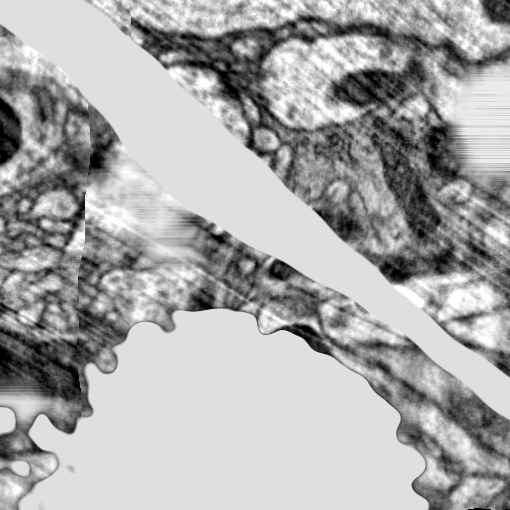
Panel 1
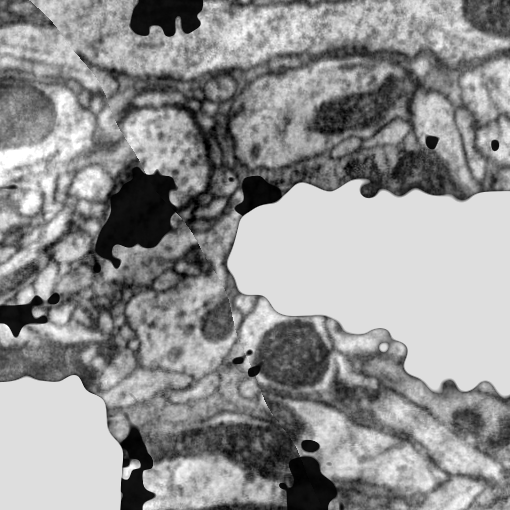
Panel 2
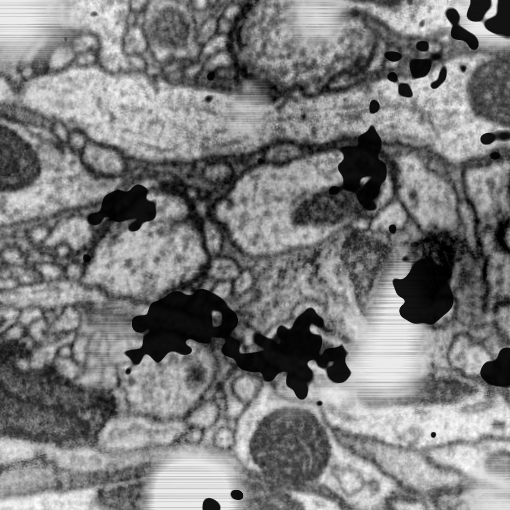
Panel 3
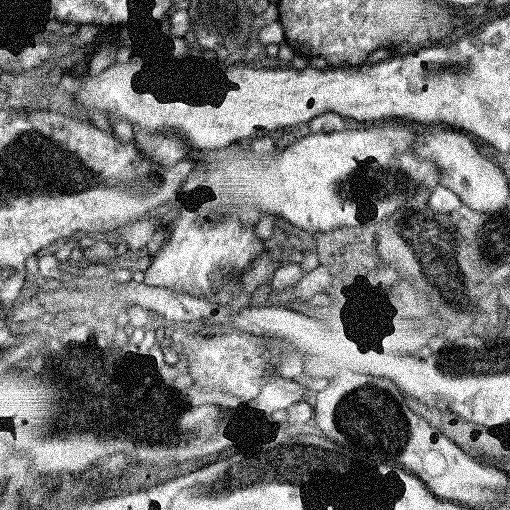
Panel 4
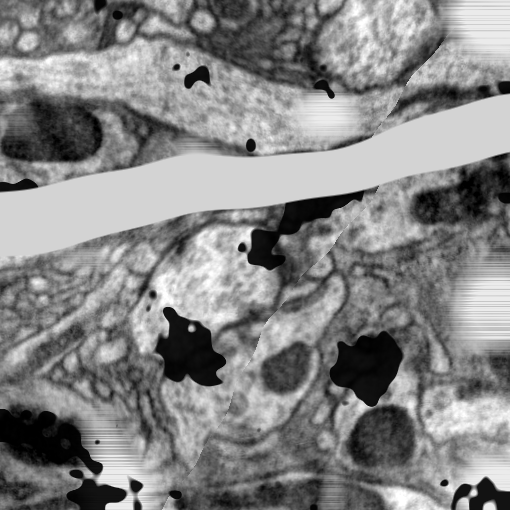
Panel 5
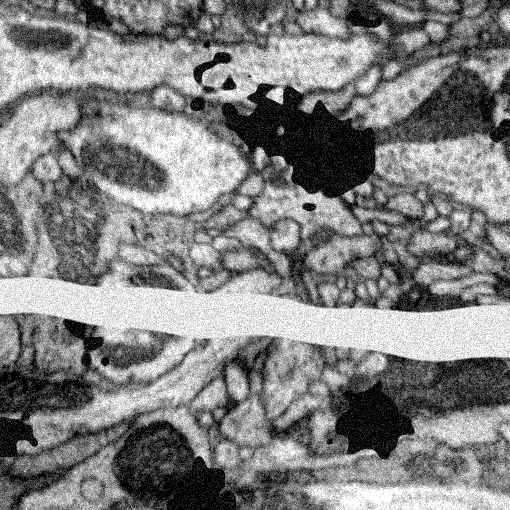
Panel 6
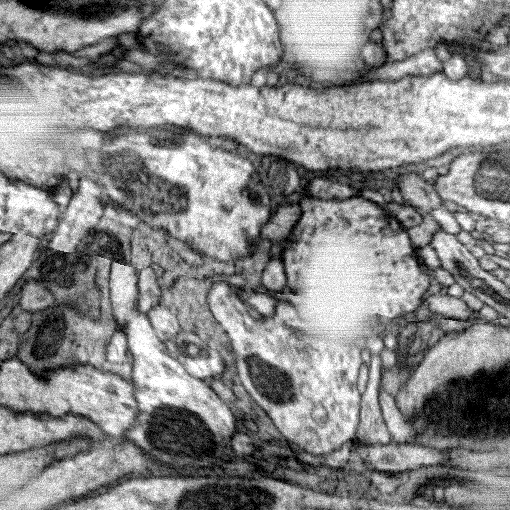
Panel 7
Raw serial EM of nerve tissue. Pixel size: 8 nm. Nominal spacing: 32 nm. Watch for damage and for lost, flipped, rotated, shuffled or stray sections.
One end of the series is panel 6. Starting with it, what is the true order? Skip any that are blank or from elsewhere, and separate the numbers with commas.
6, 4, 3, 1, 2, 5, 7

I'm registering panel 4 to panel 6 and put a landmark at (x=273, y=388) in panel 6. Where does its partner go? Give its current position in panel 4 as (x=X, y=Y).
(x=249, y=375)

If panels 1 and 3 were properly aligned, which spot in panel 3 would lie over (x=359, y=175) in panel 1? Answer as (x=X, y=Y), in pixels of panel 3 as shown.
(x=329, y=297)

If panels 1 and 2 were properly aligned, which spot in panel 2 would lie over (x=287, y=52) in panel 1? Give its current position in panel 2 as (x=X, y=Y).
(x=258, y=91)

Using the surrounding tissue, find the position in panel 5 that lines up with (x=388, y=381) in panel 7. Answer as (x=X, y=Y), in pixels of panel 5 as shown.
(x=135, y=421)

